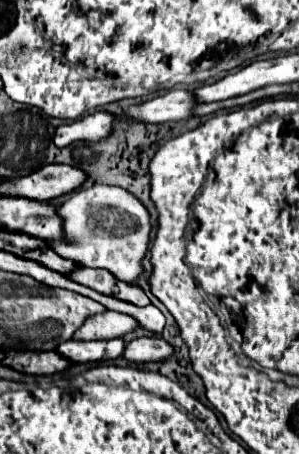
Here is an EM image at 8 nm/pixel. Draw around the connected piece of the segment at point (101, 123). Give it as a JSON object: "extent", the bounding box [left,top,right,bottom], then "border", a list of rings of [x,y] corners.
{"extent":[54,112,114,148],"border":[[[94,112],[94,114],[88,114],[80,120],[74,120],[70,124],[62,124],[56,128],[56,134],[54,134],[54,144],[58,148],[64,148],[72,142],[78,142],[78,140],[102,140],[110,134],[112,126],[114,126],[114,116],[110,112]]]}

